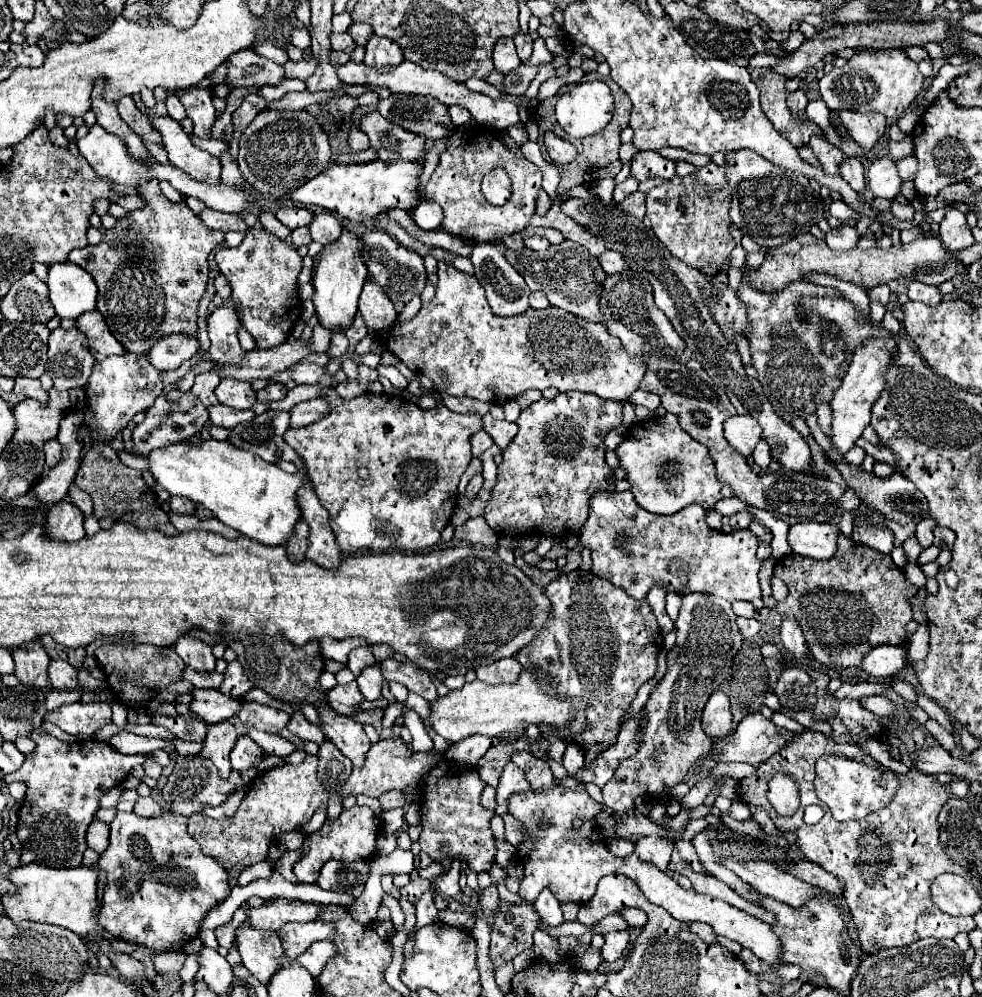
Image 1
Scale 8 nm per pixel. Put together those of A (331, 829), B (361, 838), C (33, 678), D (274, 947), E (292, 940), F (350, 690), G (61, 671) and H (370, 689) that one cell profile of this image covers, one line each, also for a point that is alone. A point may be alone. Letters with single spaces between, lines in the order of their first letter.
A B
C
D
E
F
G
H

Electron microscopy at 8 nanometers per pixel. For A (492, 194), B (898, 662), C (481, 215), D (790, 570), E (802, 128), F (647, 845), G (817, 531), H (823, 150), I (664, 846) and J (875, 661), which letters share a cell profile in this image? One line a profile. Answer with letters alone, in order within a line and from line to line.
A
B J
C
D
E
F I
G
H

